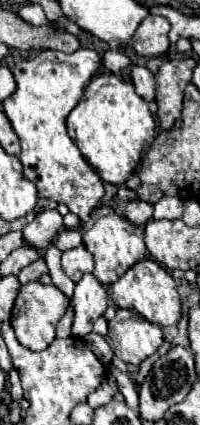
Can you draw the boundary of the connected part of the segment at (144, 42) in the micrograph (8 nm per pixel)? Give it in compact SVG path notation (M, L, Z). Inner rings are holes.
M146 16L140 24L140 28L136 30L136 36L132 36L132 48L136 50L136 54L152 58L152 56L160 56L168 50L168 32L170 32L170 24L166 18L162 16Z

